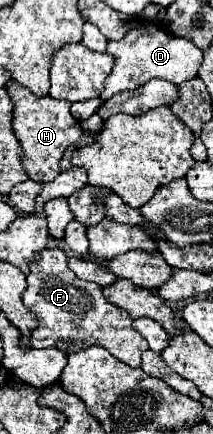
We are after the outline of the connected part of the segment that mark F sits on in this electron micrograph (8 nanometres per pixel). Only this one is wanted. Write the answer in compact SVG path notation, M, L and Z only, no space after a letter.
M46 248L40 254L34 256L34 260L30 262L30 274L28 274L28 288L22 294L22 300L26 304L26 308L30 308L30 312L34 312L38 326L34 328L34 332L30 334L30 344L32 348L58 348L64 354L72 354L72 352L80 352L88 346L102 346L108 352L112 352L118 360L126 362L132 368L140 366L140 356L144 350L148 350L148 344L142 336L138 336L138 332L132 328L132 318L126 310L110 304L104 296L102 296L102 286L94 284L94 282L84 282L80 280L70 268L68 268L68 256L60 250L60 248Z

